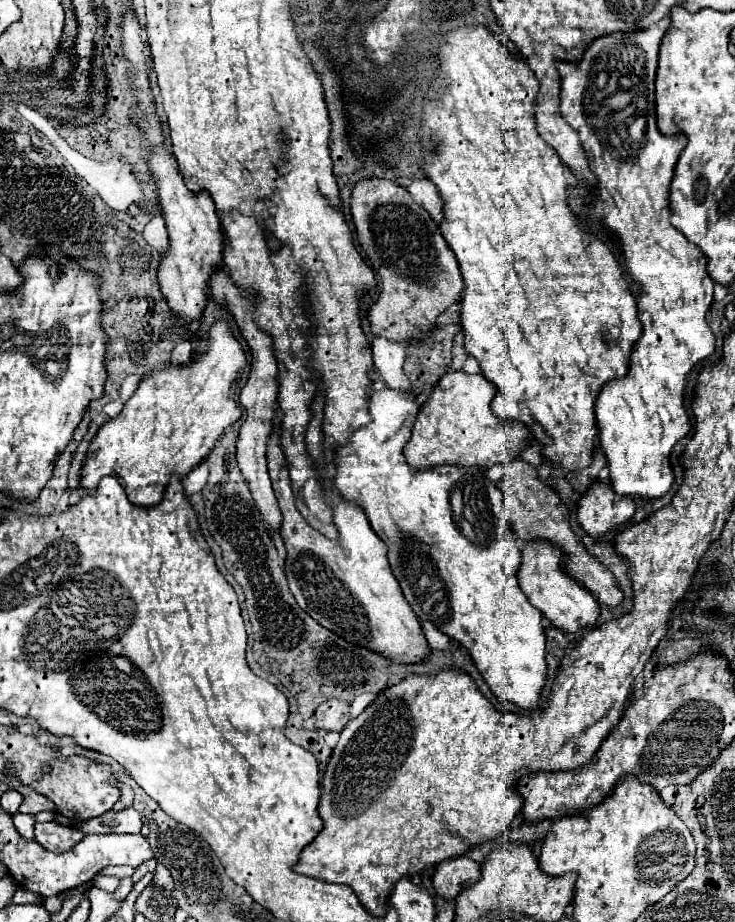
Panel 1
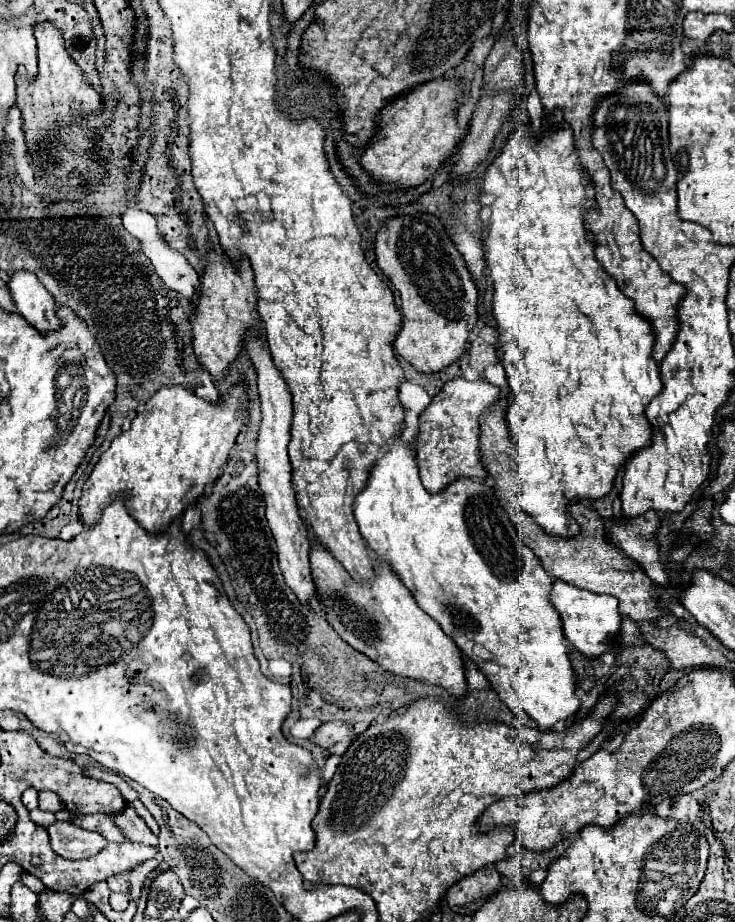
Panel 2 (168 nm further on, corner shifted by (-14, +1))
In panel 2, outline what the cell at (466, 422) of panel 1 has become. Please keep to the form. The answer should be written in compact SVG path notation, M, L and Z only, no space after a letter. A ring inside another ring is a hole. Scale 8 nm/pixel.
M464 378L448 380L430 406L420 414L420 432L416 436L416 462L422 484L428 492L440 492L448 482L468 476L476 480L486 478L486 468L480 456L480 418L484 410L492 408L502 398L502 390L486 380L468 382Z

